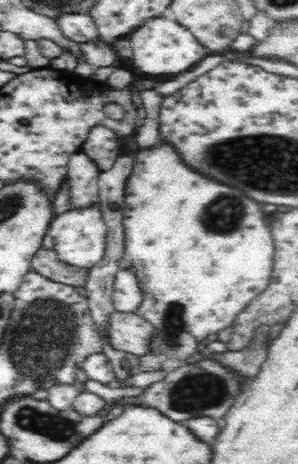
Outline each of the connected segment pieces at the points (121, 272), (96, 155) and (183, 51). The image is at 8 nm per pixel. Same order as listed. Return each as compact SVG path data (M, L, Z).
M120 268L114 274L113 306L120 312L134 313L141 304L141 292L137 276L131 268Z
M95 126L82 145L82 154L88 156L100 171L111 170L122 152L116 134L106 126Z
M164 18L146 20L130 36L130 42L134 50L134 66L144 74L154 74L154 76L184 72L208 56L208 50L204 50L204 46L190 34L190 30L186 30L174 20L164 20Z

